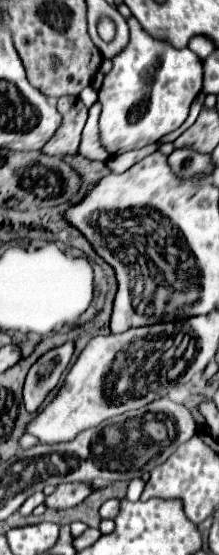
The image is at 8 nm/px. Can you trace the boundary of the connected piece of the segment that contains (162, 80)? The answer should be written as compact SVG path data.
M134 16L128 18L128 26L130 26L130 44L112 60L112 70L104 78L98 98L102 104L100 136L110 156L154 144L160 136L182 126L182 122L188 118L192 100L202 90L202 60L194 52L190 52L188 48L178 50L170 42L156 40L154 36L146 34L146 30L140 26L138 20L134 20Z

